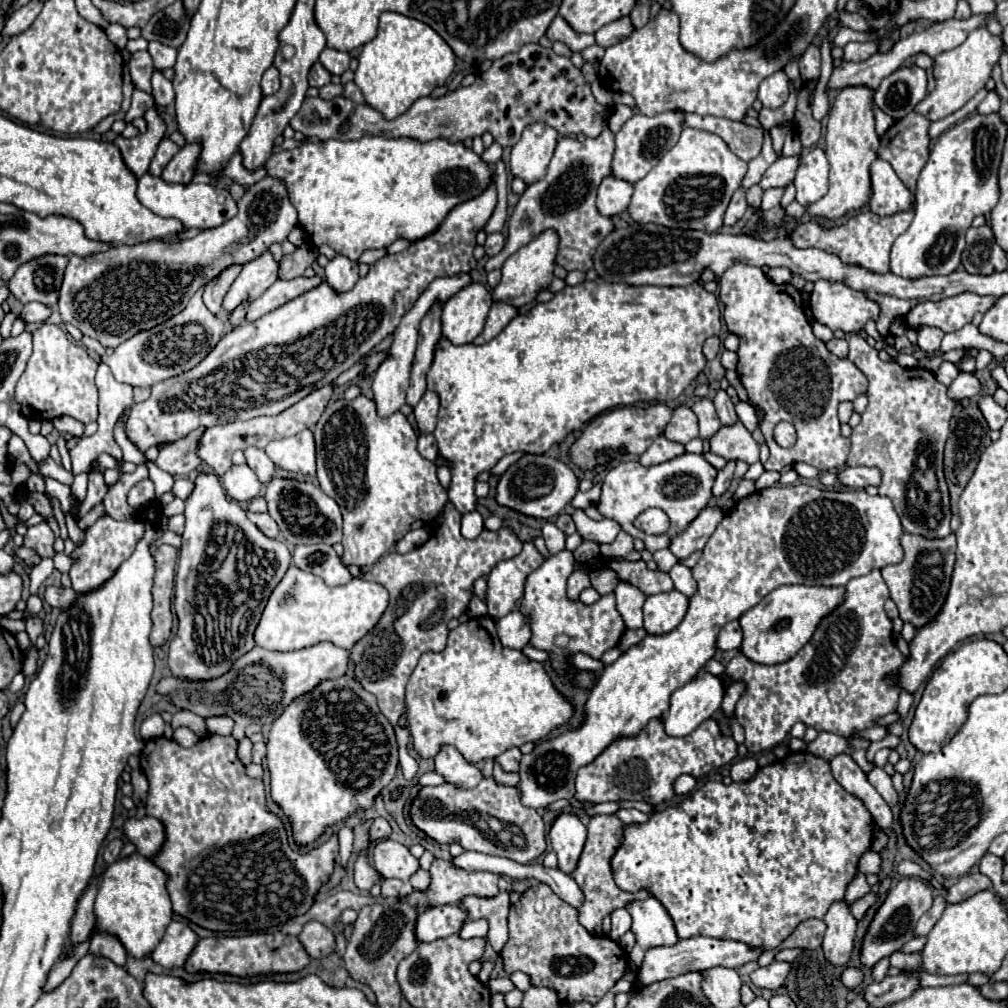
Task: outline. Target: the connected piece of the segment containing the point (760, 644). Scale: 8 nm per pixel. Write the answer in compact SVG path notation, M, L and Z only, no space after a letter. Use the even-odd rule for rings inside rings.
M779 586L739 618L739 624L743 630L741 652L749 660L759 664L779 664L793 658L811 640L811 634L815 632L821 618L831 614L831 610L835 610L837 606L841 606L843 598L845 598L845 586Z

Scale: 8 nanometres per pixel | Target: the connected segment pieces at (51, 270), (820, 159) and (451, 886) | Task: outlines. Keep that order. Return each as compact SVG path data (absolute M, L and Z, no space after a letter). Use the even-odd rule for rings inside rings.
M45 254L43 258L33 258L31 262L25 262L23 266L19 266L19 270L15 272L15 276L9 280L9 290L15 294L17 300L21 300L23 304L27 302L43 302L49 306L57 304L59 298L59 286L63 280L63 270L67 266L67 256L59 256L59 254Z
M813 148L801 156L801 164L795 174L795 200L803 206L809 206L827 194L827 174L829 164L821 148Z
M435 860L429 872L431 872L429 890L427 892L413 890L409 896L405 896L405 902L419 908L425 904L425 900L429 900L431 906L441 904L459 906L461 898L467 894L495 896L499 892L497 874L487 874L483 870L479 872L455 870L455 866L451 866L451 860Z

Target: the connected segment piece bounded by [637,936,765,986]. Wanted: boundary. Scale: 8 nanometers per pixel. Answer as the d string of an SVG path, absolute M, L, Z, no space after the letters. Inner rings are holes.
M695 936L687 940L679 940L675 946L659 946L651 948L645 954L645 960L637 972L639 986L649 986L653 982L673 978L679 974L687 972L701 972L713 966L727 966L727 968L741 968L747 962L759 960L759 956L765 950L751 950L751 946L743 946L743 942L731 942L731 940L719 940L719 938L705 938L705 936Z

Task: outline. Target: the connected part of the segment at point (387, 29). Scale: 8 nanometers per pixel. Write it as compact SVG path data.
M383 12L377 36L361 50L355 84L361 88L365 102L391 120L405 114L415 100L429 96L437 86L445 86L453 70L455 54L431 26L397 12Z

